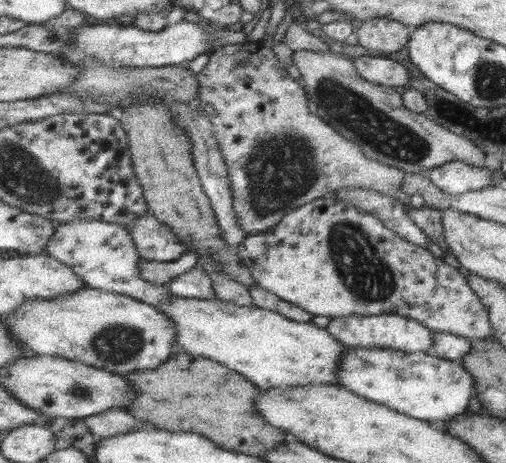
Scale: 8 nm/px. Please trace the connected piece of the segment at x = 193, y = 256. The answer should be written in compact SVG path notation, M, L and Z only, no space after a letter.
M187 250L180 259L174 261L151 261L140 259L139 266L142 278L152 284L165 285L174 278L190 272L197 267L199 254L195 250Z

